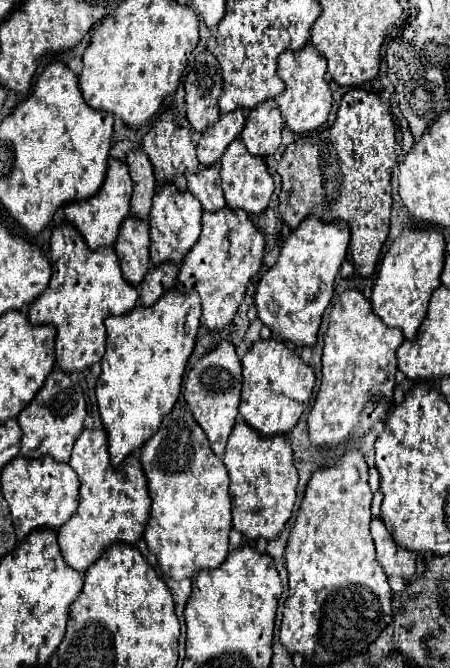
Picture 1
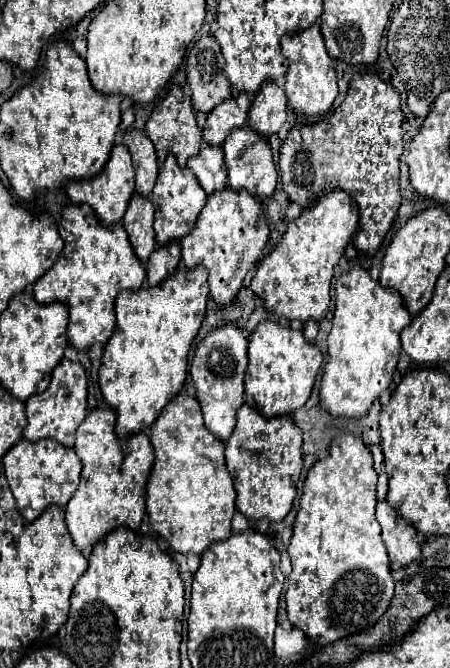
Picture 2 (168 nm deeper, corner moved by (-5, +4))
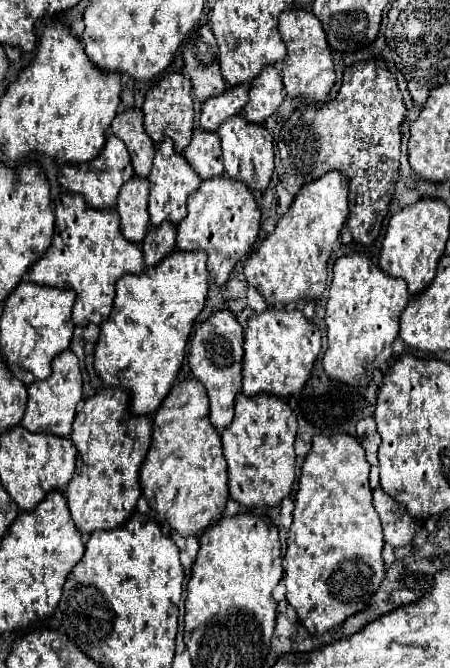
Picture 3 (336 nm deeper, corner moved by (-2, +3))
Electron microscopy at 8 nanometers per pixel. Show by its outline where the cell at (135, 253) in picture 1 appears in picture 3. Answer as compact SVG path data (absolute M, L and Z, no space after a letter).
M132 177L120 189L116 211L120 215L120 229L126 239L142 245L148 233L148 181Z

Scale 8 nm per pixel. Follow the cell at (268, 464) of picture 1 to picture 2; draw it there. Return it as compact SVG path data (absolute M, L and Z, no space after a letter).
M247 404L237 410L237 426L225 444L225 460L235 482L239 512L251 520L269 518L271 522L289 514L301 474L301 444L301 430L289 414L265 418Z

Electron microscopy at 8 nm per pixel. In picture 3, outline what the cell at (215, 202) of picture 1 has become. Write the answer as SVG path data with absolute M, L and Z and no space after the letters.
M210 131L194 133L192 143L186 147L184 157L200 179L224 175L218 133L210 133Z

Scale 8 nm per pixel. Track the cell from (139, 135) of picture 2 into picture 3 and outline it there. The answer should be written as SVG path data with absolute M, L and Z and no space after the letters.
M122 109L112 125L112 135L122 139L130 151L134 175L148 177L152 169L152 159L156 151L156 143L146 135L142 127L142 111L140 109Z

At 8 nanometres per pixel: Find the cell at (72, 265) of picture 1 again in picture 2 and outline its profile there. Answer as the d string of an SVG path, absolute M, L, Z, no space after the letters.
M89 204L63 208L59 234L65 242L57 262L33 284L37 302L63 302L69 308L69 342L85 350L95 342L105 344L115 330L115 298L121 290L137 290L145 284L143 262L135 256L121 222L103 226Z

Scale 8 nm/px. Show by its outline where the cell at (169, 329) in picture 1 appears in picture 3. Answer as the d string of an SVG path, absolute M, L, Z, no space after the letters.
M174 251L162 263L140 275L124 275L116 283L114 307L108 321L100 327L100 339L94 351L94 369L106 387L126 389L130 395L130 411L134 415L152 415L162 399L170 393L184 361L186 343L194 321L204 309L208 293L208 271L204 251Z

